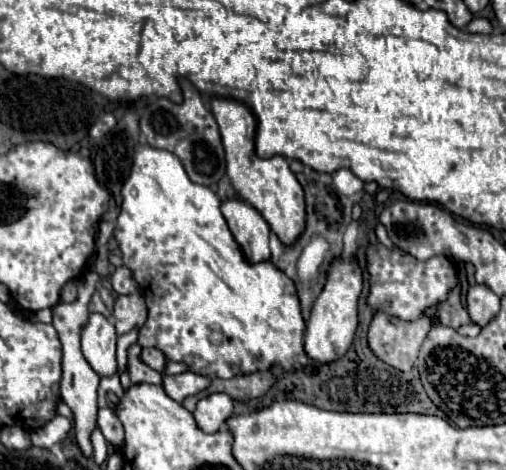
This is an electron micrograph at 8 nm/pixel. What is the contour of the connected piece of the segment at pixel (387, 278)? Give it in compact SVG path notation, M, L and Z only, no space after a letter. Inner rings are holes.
M373 245L367 251L367 269L371 273L371 293L369 293L369 305L373 311L385 311L387 315L413 321L421 315L423 309L435 305L437 301L443 301L457 283L455 267L453 263L443 257L431 257L427 261L417 261L415 257L403 253L403 251L391 251L383 245Z

